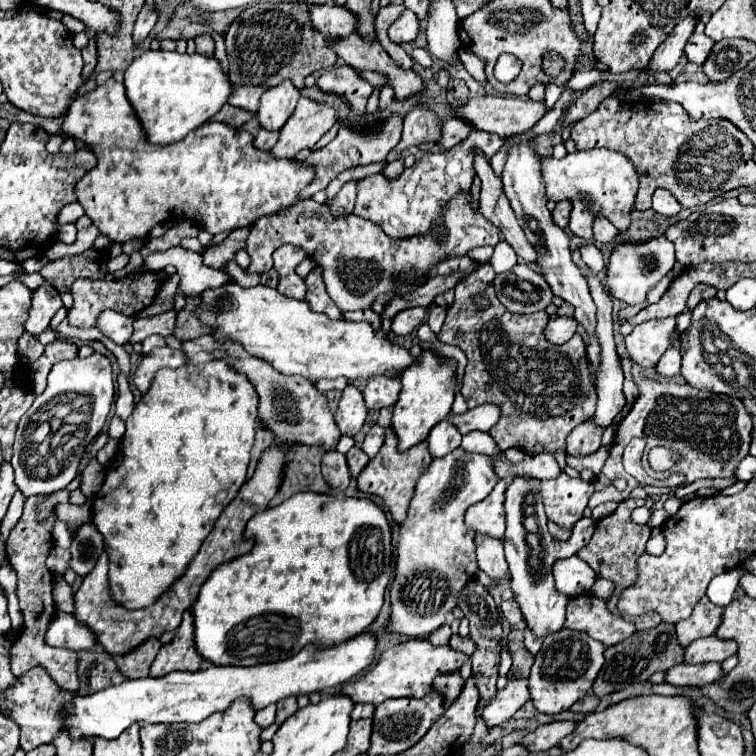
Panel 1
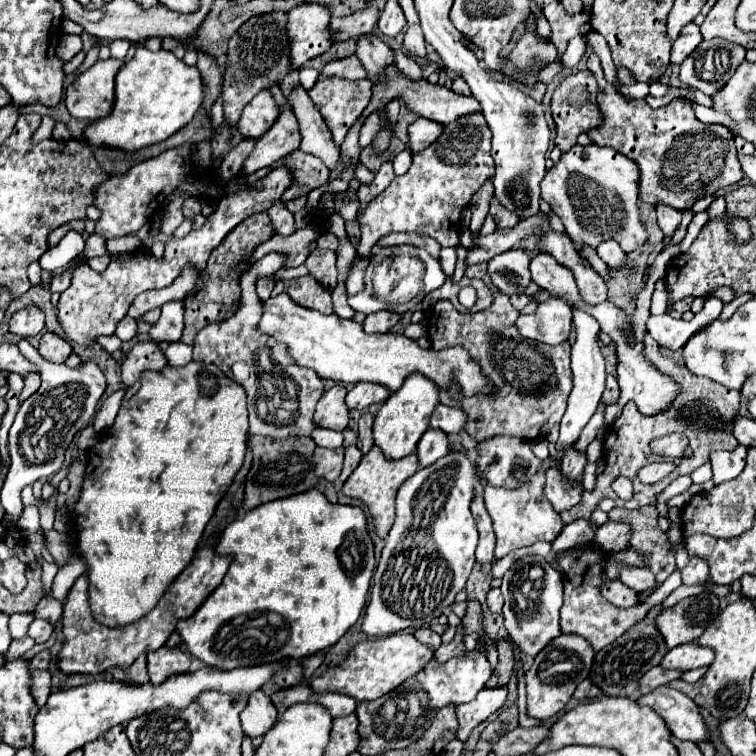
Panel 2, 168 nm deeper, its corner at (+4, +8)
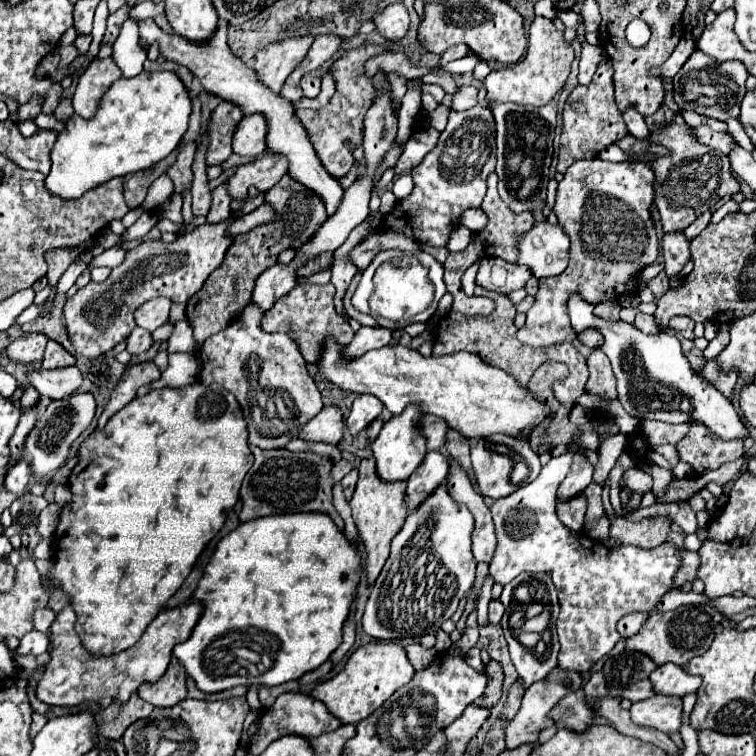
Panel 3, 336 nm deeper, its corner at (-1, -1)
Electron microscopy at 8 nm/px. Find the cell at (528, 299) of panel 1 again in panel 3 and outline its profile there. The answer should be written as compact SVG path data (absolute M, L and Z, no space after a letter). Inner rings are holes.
M484 257L480 261L476 283L490 289L490 291L498 291L498 293L508 295L512 291L524 289L526 281L530 277L532 277L532 271L522 265L508 263L498 257Z

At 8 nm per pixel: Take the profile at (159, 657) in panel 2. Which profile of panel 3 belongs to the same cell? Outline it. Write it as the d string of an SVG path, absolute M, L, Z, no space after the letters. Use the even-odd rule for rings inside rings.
M172 661L168 671L156 683L138 687L138 695L156 707L174 707L186 699L186 671L178 661Z

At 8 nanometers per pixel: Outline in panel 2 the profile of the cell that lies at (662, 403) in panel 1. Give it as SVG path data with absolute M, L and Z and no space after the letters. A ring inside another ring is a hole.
M645 334L645 356L663 372L673 376L679 384L681 384L681 394L677 396L677 400L673 402L673 406L657 416L643 416L637 406L633 406L633 402L627 402L623 408L623 414L619 420L615 420L611 424L611 428L607 428L605 432L605 470L597 476L597 486L593 492L583 492L581 502L577 506L573 506L567 512L561 512L561 518L565 524L571 524L579 518L583 520L591 520L591 514L595 510L595 504L599 504L603 498L613 498L617 502L617 506L627 508L627 510L635 510L639 506L647 506L647 504L655 504L657 496L667 488L667 484L681 476L681 474L691 474L695 468L699 468L701 464L709 462L709 454L713 450L735 450L737 448L737 440L731 434L731 420L733 416L739 412L739 392L737 390L729 390L709 378L699 378L695 374L691 374L685 366L677 364L673 358L667 358L661 354L661 346L649 336ZM673 432L683 432L693 448L693 456L691 458L675 458L675 470L665 476L663 480L655 482L655 484L641 484L637 478L639 468L651 464L651 462L661 462L661 458L651 450L651 440L653 438L661 438L665 434L673 434ZM617 476L625 476L633 482L635 486L635 496L629 502L623 502L613 490L611 484Z

